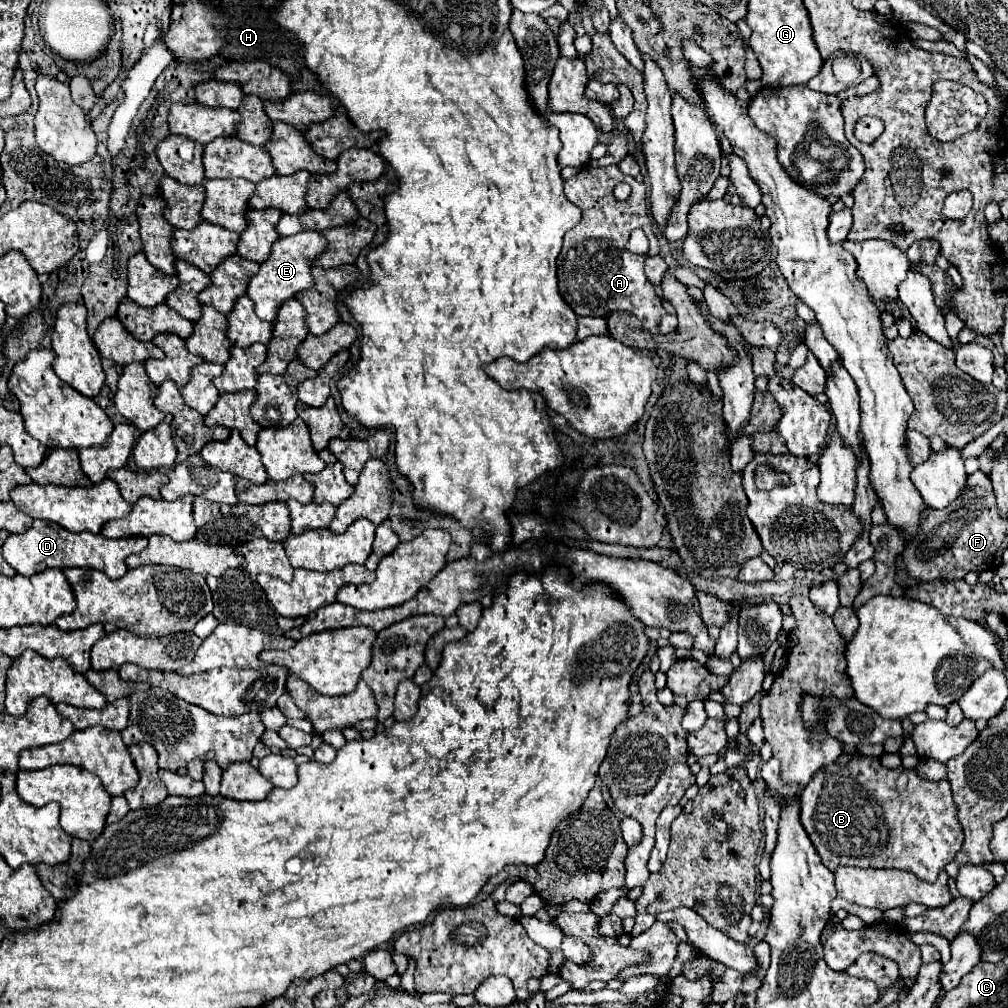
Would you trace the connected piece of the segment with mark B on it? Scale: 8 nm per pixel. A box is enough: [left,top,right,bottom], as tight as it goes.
[799,756,963,882]

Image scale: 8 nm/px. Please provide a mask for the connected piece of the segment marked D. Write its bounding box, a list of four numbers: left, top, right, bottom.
[3,520,147,578]

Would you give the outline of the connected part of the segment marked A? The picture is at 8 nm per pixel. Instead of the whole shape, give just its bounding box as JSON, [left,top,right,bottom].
[557,166,677,334]

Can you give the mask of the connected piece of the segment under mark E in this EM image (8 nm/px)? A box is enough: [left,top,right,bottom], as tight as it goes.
[247,230,325,322]

